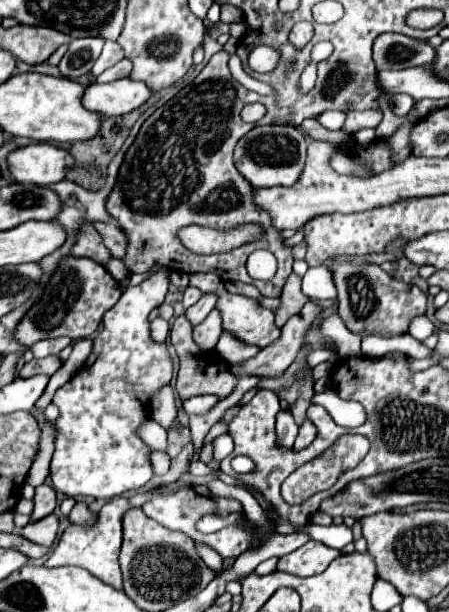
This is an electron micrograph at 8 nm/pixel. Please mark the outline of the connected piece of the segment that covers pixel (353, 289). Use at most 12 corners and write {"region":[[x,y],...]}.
{"region":[[332,263],[352,333],[404,335],[426,293],[380,265]]}

